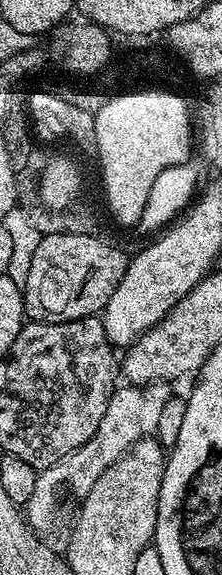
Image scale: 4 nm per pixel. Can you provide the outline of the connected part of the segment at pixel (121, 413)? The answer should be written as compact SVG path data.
M162 381L121 385L114 390L111 401L107 405L107 413L103 413L103 421L99 421L99 429L95 429L95 437L91 437L91 441L84 443L67 458L60 459L58 463L38 474L35 493L31 493L27 504L27 522L30 528L41 533L51 530L53 522L57 519L57 506L61 503L61 487L69 486L77 497L84 496L100 474L113 462L119 461L134 443L156 432L163 405L167 405L171 397L169 387L168 382Z

